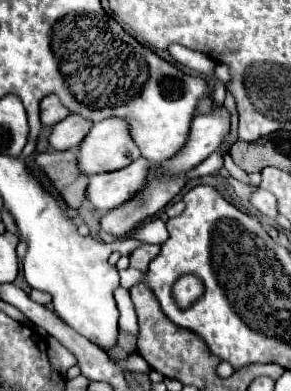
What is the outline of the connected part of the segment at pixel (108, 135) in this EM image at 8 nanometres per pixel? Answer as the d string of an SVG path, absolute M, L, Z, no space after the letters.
M105 118L95 122L79 146L79 170L87 176L121 170L139 156L141 152L129 134L129 124L121 118Z

